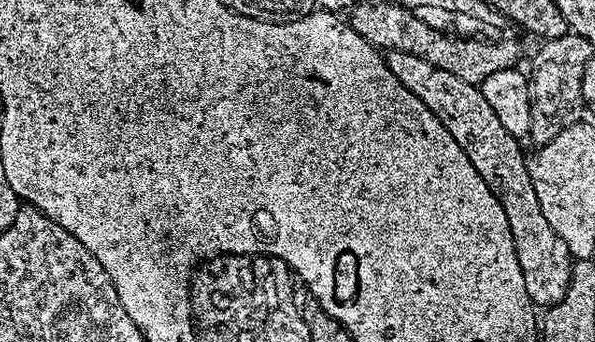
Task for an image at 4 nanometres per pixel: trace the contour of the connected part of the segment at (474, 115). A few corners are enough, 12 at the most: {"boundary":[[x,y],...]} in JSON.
{"boundary":[[391,63],[499,198],[534,305],[564,304],[575,260],[539,210],[527,152],[478,85]]}

